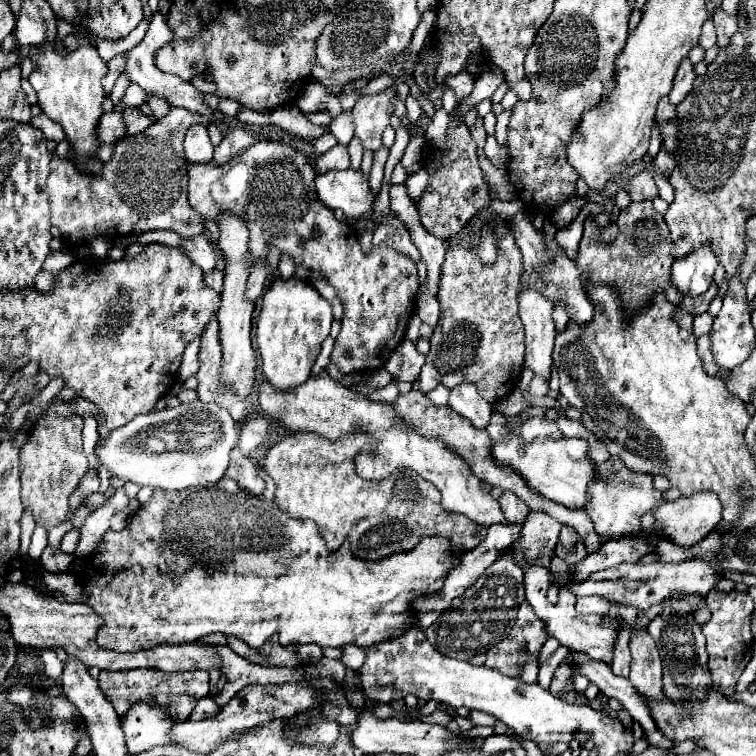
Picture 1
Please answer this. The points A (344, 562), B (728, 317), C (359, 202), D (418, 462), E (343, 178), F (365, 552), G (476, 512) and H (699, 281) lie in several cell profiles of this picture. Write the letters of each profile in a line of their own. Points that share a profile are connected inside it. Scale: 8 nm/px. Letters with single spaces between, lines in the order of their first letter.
A
B
C E
D G
F
H

